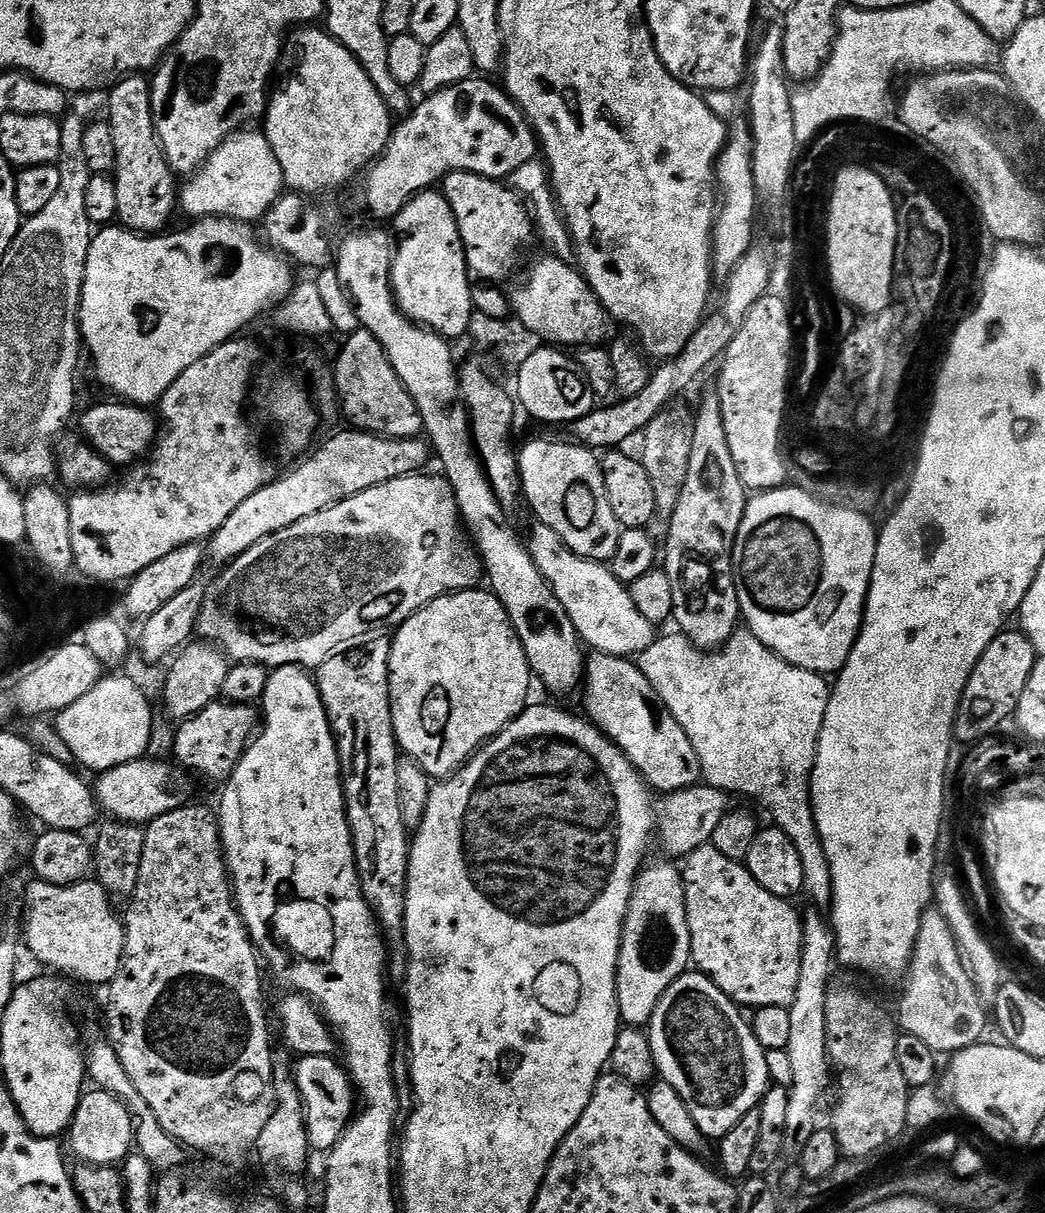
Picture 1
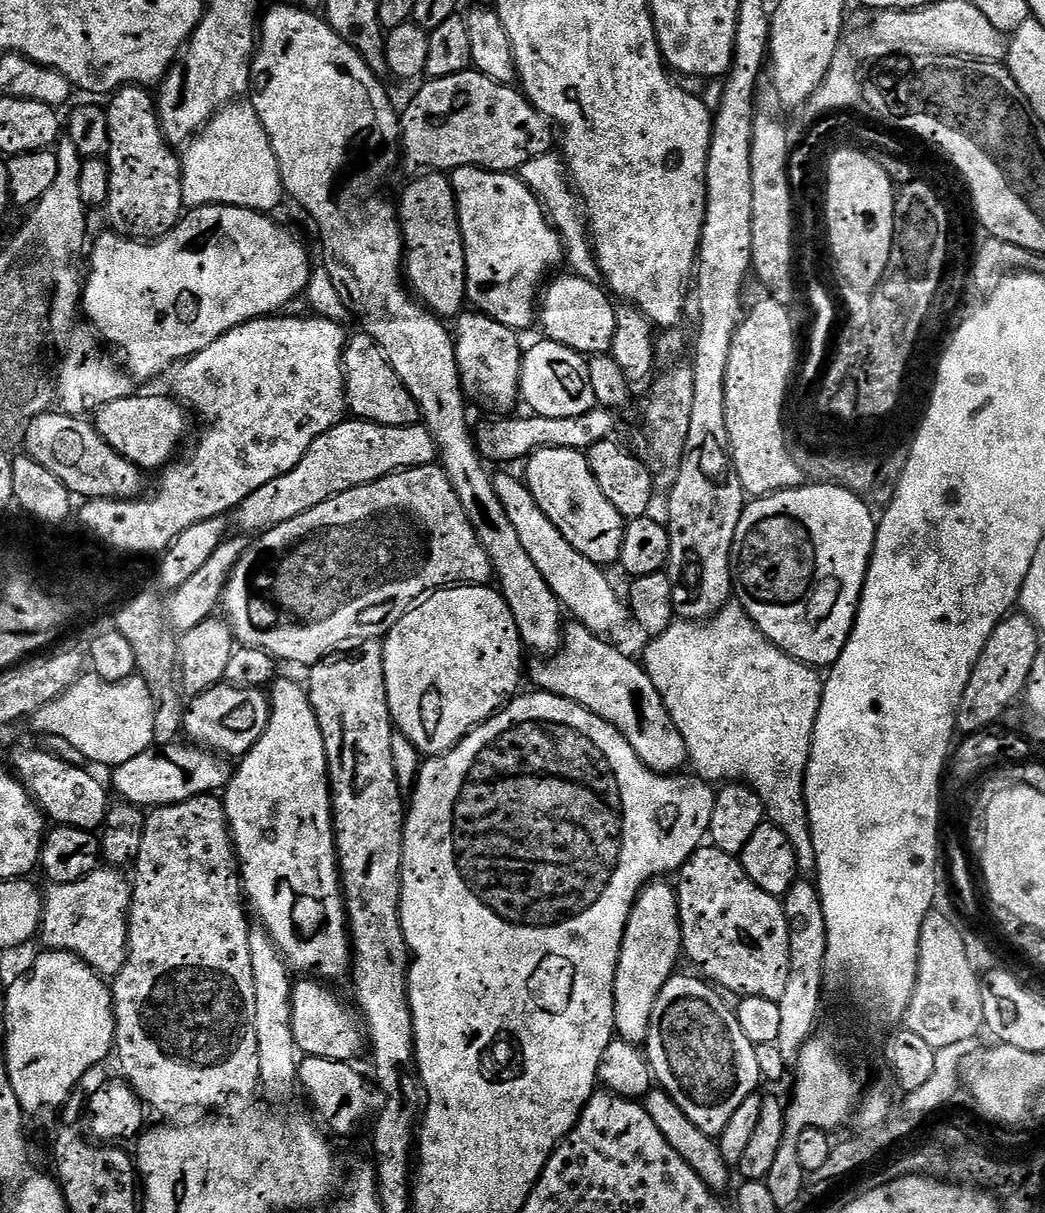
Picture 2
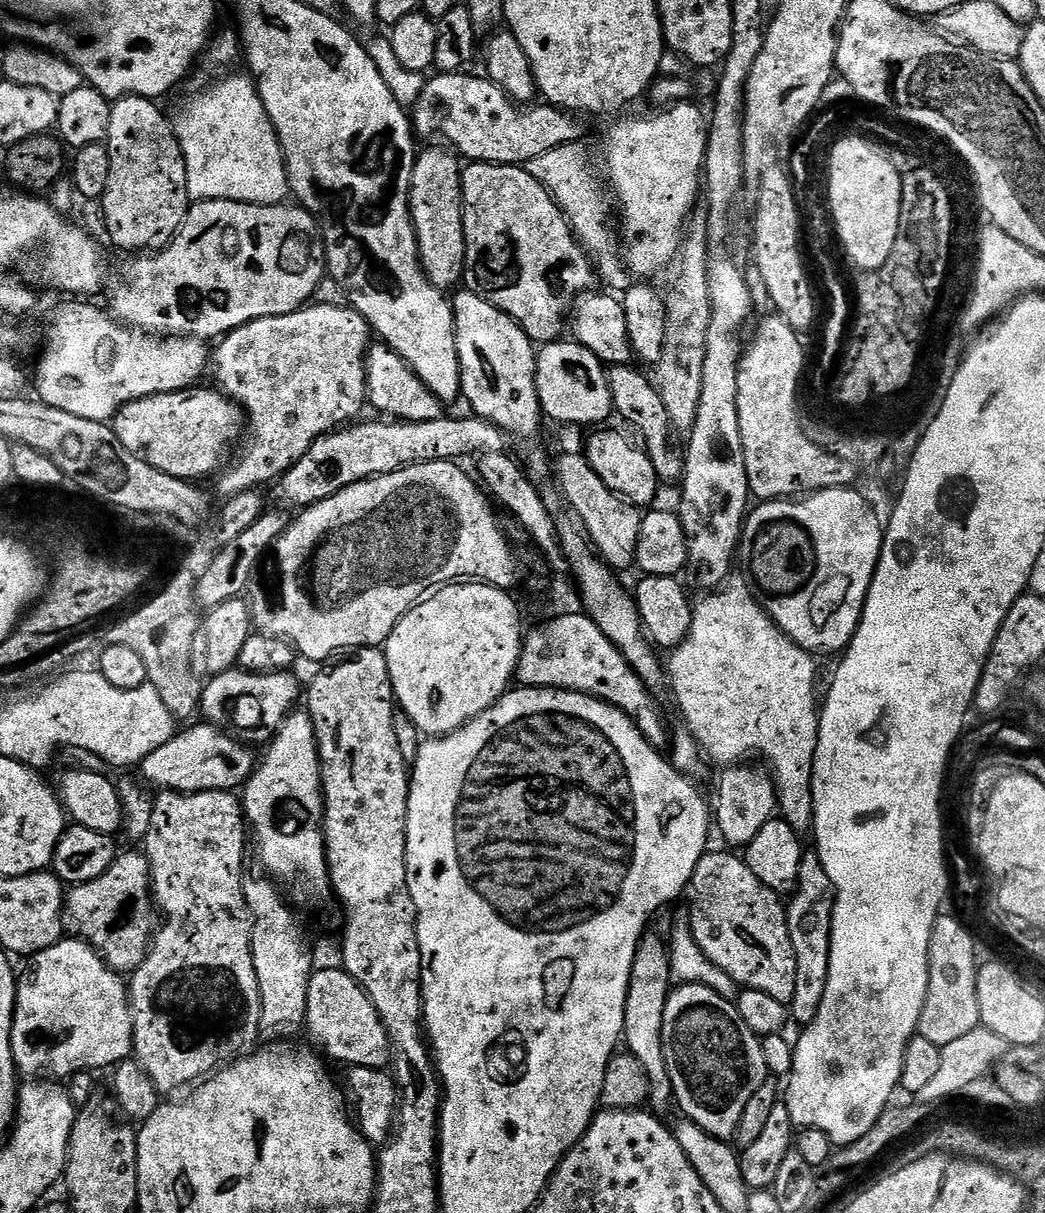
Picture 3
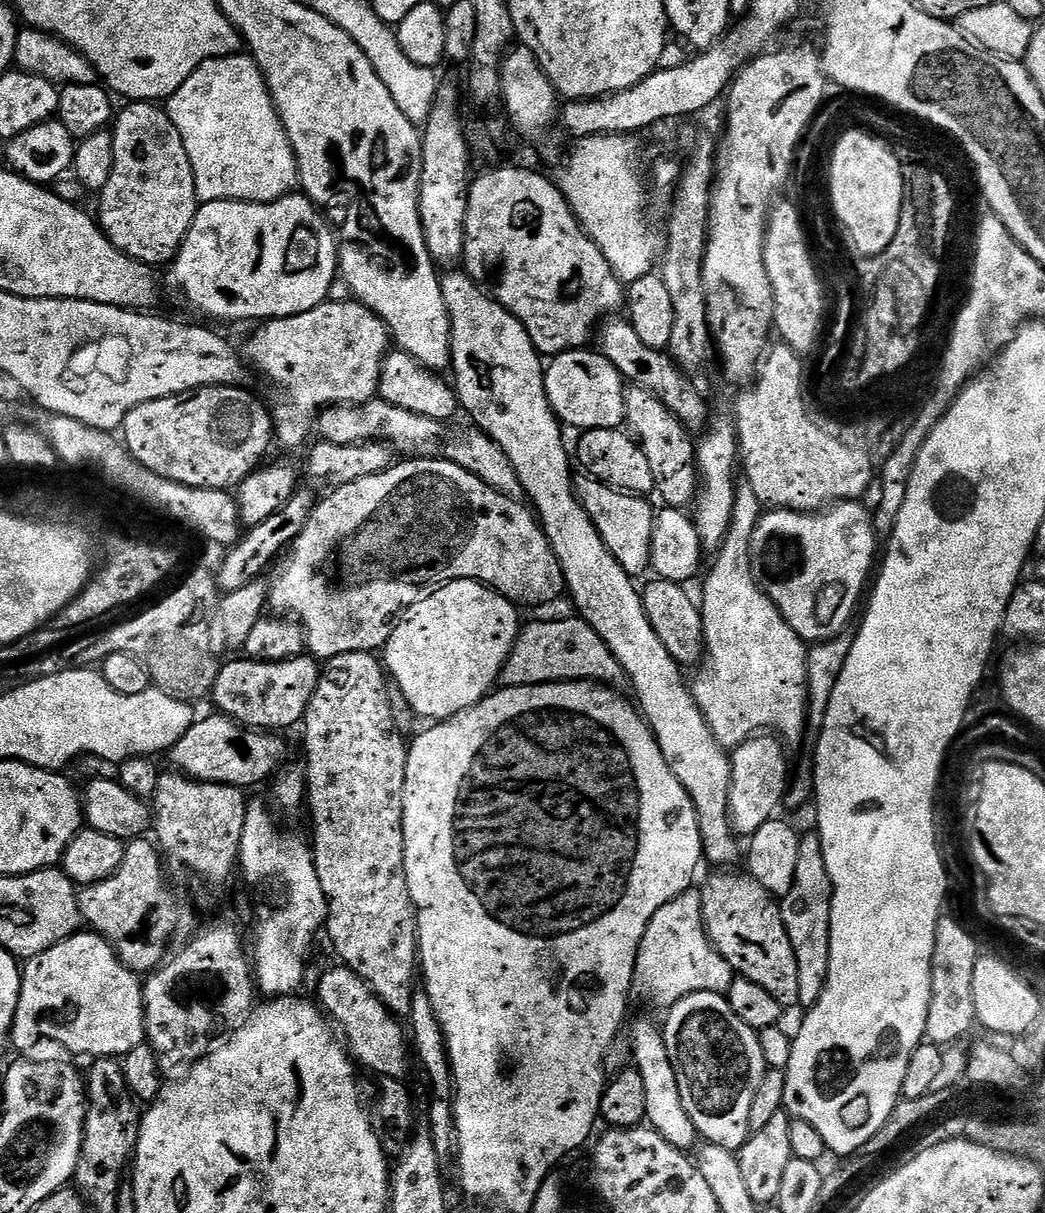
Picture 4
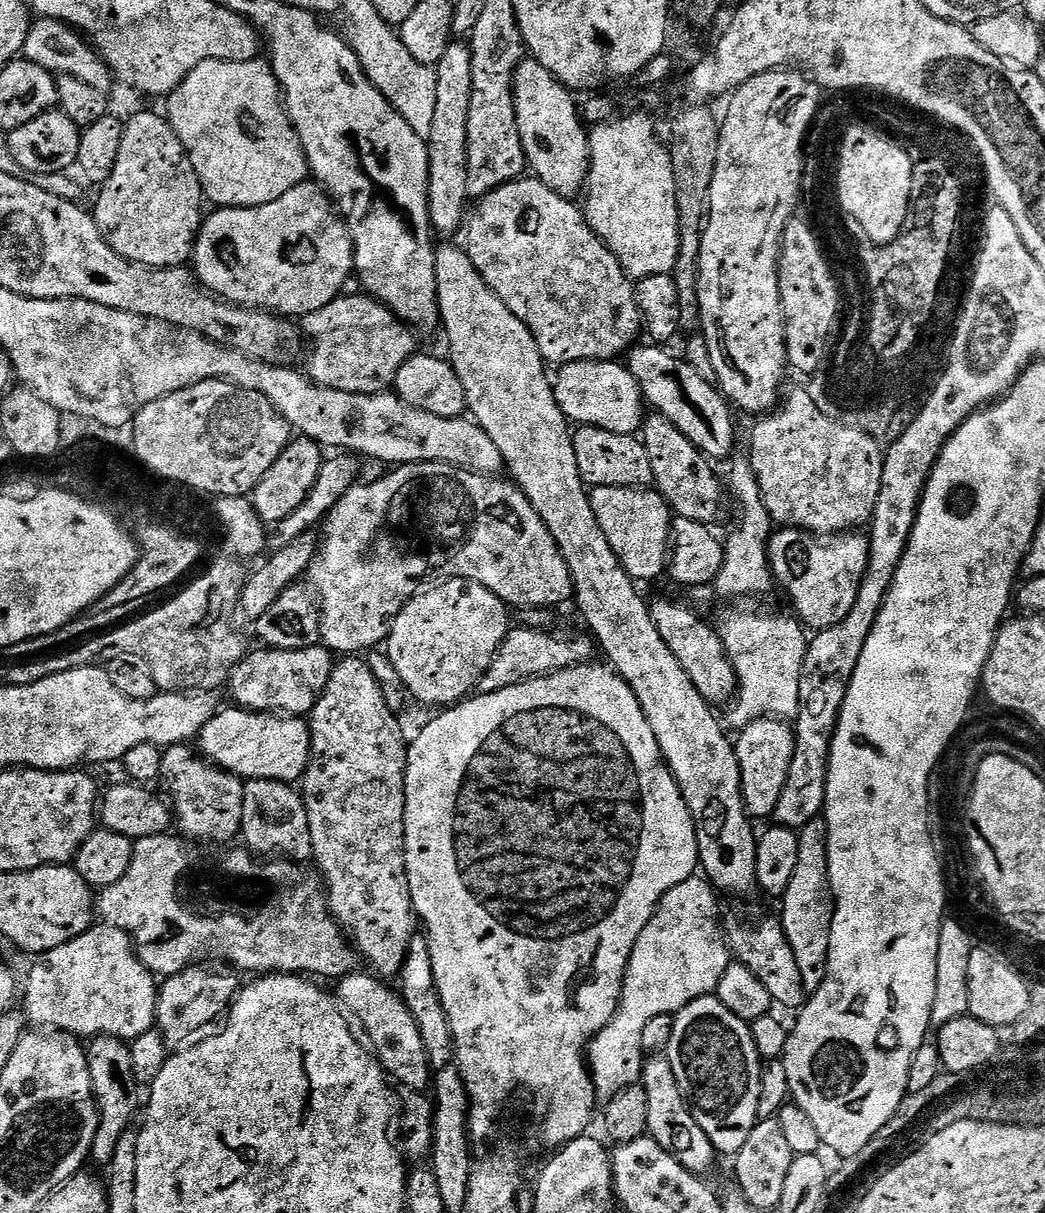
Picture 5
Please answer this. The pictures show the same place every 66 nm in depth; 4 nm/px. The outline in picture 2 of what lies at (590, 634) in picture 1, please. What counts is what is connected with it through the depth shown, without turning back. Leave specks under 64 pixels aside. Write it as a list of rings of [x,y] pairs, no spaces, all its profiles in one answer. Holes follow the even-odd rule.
[[[508,472],[495,473],[492,476],[492,485],[498,494],[498,502],[506,510],[506,518],[510,518],[510,526],[518,534],[526,554],[530,554],[530,562],[538,566],[538,574],[546,578],[550,590],[558,597],[561,605],[565,609],[572,611],[571,619],[577,624],[584,624],[597,636],[612,638],[615,632],[623,630],[630,624],[630,608],[618,593],[612,589],[612,584],[608,581],[608,576],[601,565],[590,562],[566,538],[562,538],[562,530],[546,518],[542,506],[534,498],[534,494],[529,490],[527,483],[516,476],[511,476]]]

